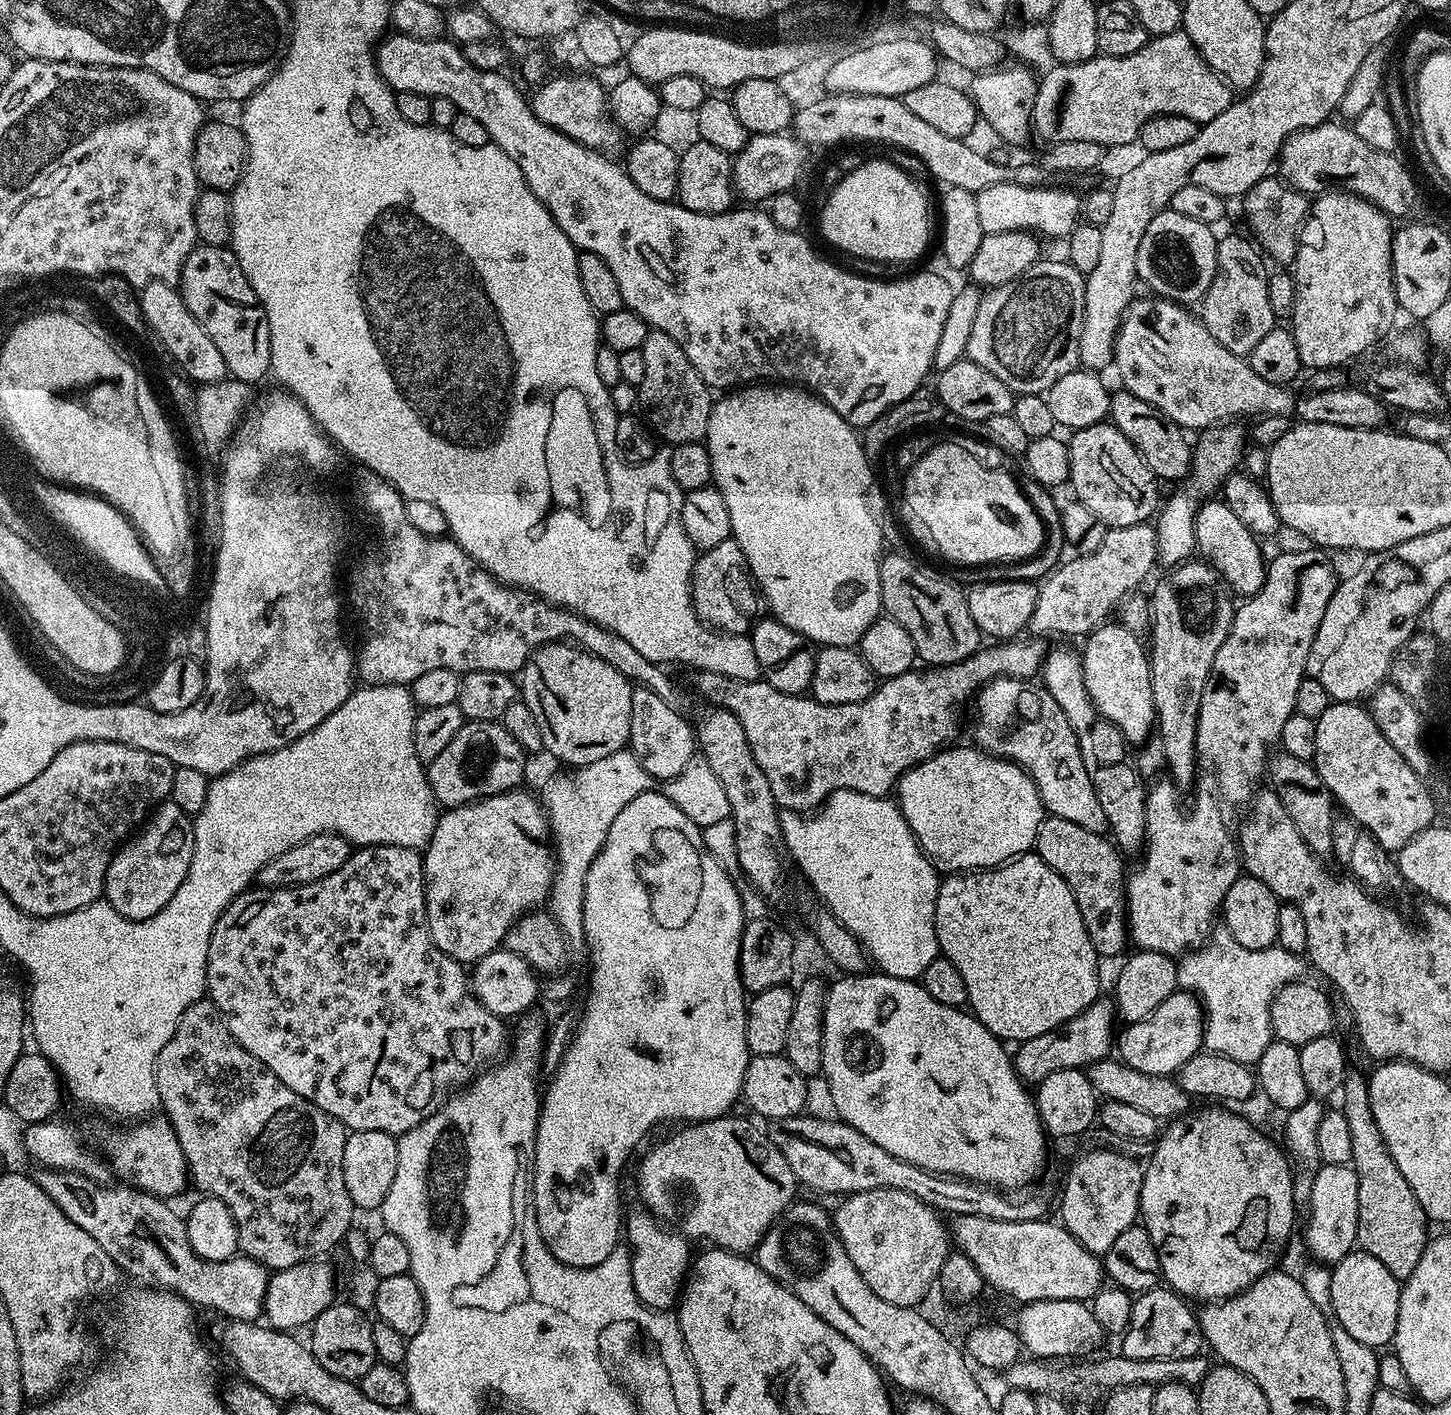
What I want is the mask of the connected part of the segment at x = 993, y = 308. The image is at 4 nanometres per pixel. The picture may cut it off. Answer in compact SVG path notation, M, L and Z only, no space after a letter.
M1043 260L1031 264L1025 272L1018 274L1018 278L997 288L987 289L990 298L981 295L976 311L978 318L972 319L970 338L966 338L964 343L970 344L972 350L967 359L998 378L1002 386L1022 396L1041 391L1036 379L1046 375L1052 363L1059 358L1068 323L1074 320L1077 288L1082 280L1081 273L1071 263Z

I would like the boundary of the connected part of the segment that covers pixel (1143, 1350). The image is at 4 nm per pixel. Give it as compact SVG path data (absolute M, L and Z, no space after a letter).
M1156 1287L1141 1291L1141 1296L1137 1295L1133 1299L1128 1324L1119 1337L1119 1355L1138 1360L1177 1360L1197 1355L1202 1348L1200 1321L1197 1315L1188 1310L1189 1305L1171 1288Z

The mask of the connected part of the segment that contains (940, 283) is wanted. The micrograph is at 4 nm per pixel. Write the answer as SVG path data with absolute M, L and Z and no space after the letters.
M392 34L375 49L374 55L376 70L388 83L388 87L392 89L393 93L413 92L429 98L450 98L450 102L454 102L457 112L465 112L470 114L470 118L482 122L482 126L486 126L489 141L499 148L510 161L511 167L518 173L523 187L534 194L537 205L541 209L544 207L552 215L553 221L551 220L551 223L557 224L555 227L558 229L559 235L569 245L577 244L577 249L580 252L598 254L598 258L602 258L602 262L606 264L610 274L614 276L614 282L618 284L621 305L627 311L633 312L645 320L649 329L664 332L672 338L690 362L692 369L700 375L702 382L707 384L709 389L732 390L737 386L751 385L753 382L770 382L772 377L780 376L785 379L785 385L803 386L812 395L825 400L846 423L853 426L859 426L859 424L875 425L876 419L885 410L893 408L898 402L902 402L913 396L915 392L921 391L923 384L920 383L923 382L924 375L929 369L933 369L938 338L942 338L945 314L952 304L954 295L954 288L951 288L942 277L935 276L932 272L920 272L917 276L906 277L905 280L888 281L871 280L868 276L855 276L854 273L847 272L846 269L839 268L838 265L831 264L828 260L823 260L812 249L811 242L799 231L790 232L779 229L768 217L767 211L760 209L759 212L756 209L759 207L740 206L744 208L739 208L736 206L726 212L695 212L694 210L686 210L678 202L650 198L646 194L642 194L642 190L638 190L638 186L634 186L634 182L617 161L615 164L614 161L607 160L604 157L607 155L593 148L587 148L584 144L577 143L576 140L571 140L569 136L562 135L556 128L546 126L540 121L533 114L529 101L525 97L524 100L520 97L519 90L503 76L505 74L503 71L487 72L470 66L464 58L463 51L451 39L415 40L409 36Z

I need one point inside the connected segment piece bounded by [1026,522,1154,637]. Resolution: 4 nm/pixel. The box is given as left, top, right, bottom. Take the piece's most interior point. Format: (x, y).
(1118, 565)

